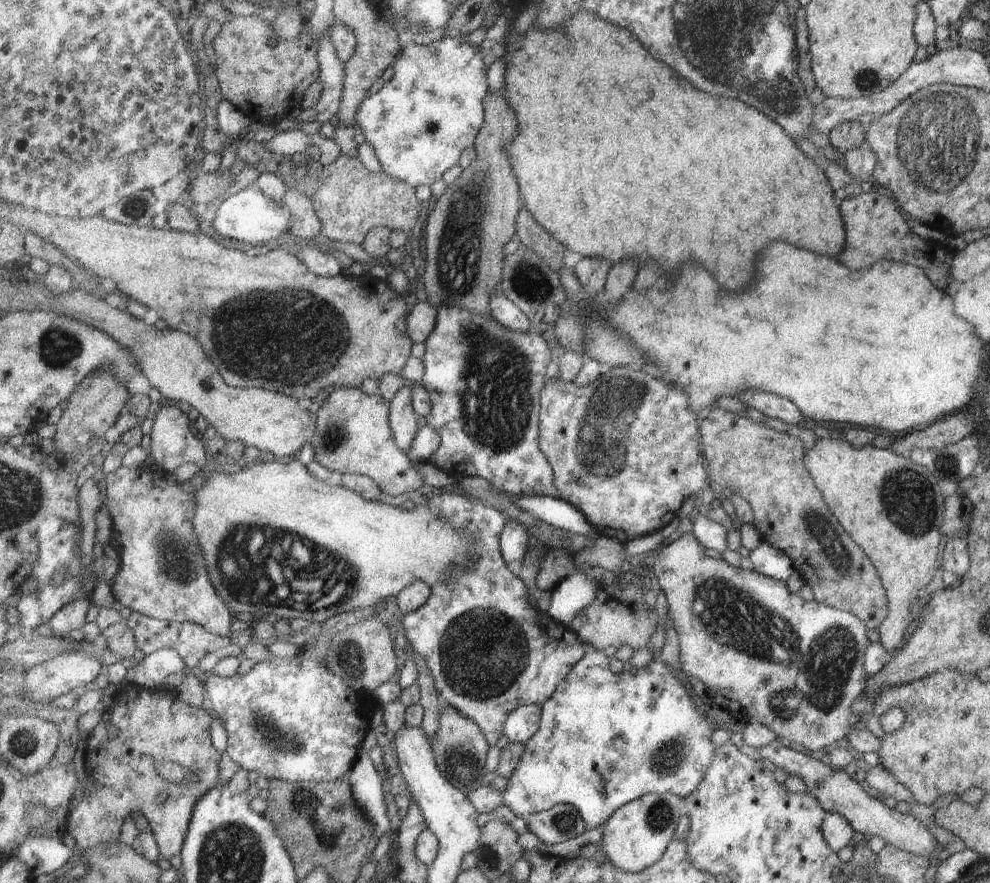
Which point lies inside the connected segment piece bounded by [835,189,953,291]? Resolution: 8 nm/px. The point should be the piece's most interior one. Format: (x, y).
(873, 228)

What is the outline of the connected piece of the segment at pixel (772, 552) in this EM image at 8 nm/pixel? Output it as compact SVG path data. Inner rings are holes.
M765 542L750 550L745 560L751 562L751 568L754 571L781 582L785 582L794 571L787 555Z

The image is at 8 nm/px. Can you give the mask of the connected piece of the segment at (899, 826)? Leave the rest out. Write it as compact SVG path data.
M777 740L765 745L758 750L759 756L769 760L773 766L781 768L789 775L795 774L802 778L806 790L819 803L824 811L841 815L855 832L869 836L882 838L885 844L890 844L900 851L907 851L912 855L928 855L935 846L934 837L927 831L922 822L919 822L911 815L898 813L894 808L888 808L882 804L880 798L874 799L851 777L841 769L833 769L824 765L820 760L809 755L794 751L782 746Z

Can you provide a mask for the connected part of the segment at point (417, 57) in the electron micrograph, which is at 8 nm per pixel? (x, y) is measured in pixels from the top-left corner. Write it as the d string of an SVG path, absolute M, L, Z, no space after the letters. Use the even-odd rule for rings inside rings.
M443 36L428 45L413 43L402 50L393 66L391 80L381 90L368 96L357 109L353 127L359 127L366 136L366 143L373 150L383 172L396 179L407 181L415 188L433 184L444 178L444 174L459 165L462 150L473 145L485 122L486 96L489 67L483 60L483 53L477 45L469 42L467 36Z

